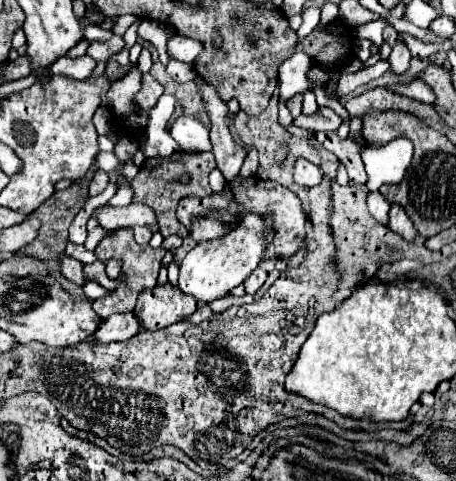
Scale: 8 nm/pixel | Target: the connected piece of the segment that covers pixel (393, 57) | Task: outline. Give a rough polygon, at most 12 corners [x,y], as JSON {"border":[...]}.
{"border":[[396,41],[388,71],[404,75],[410,67],[410,51]]}

